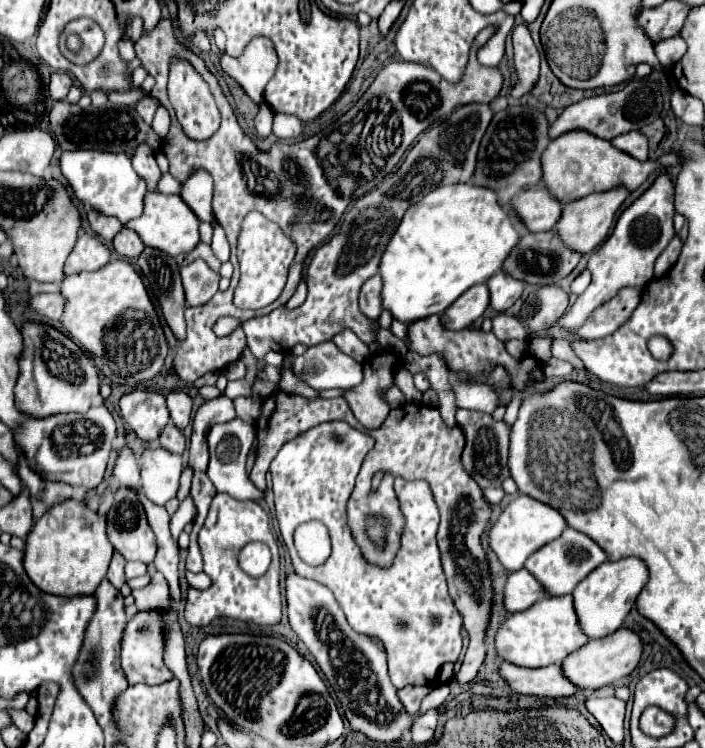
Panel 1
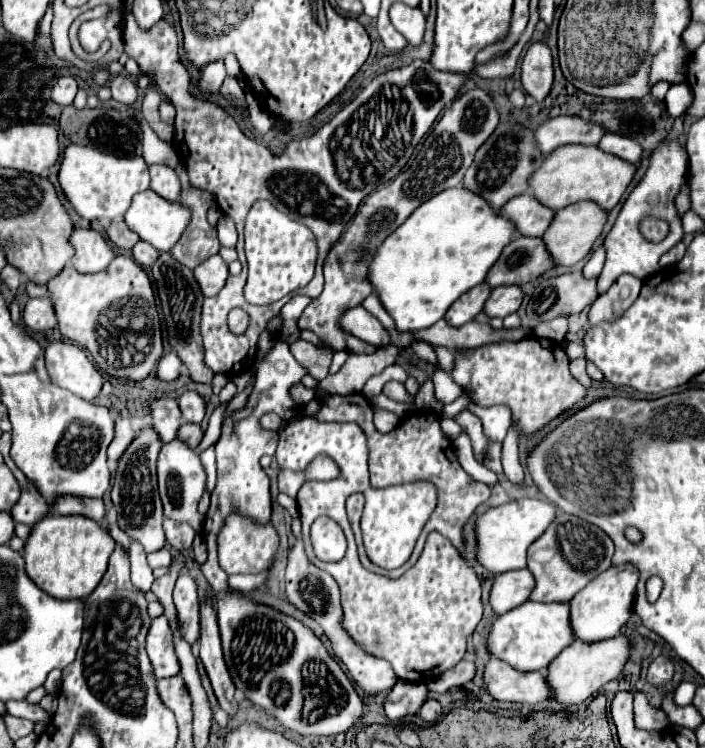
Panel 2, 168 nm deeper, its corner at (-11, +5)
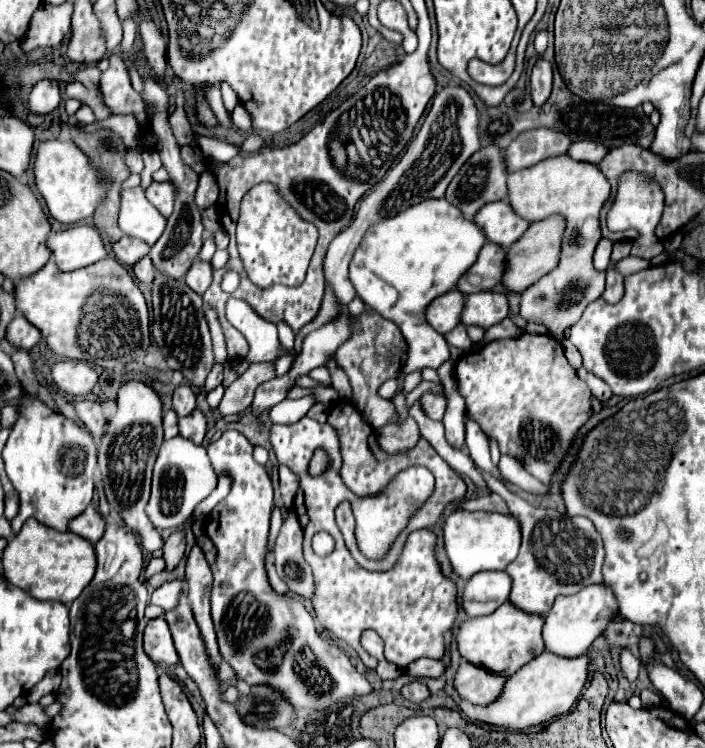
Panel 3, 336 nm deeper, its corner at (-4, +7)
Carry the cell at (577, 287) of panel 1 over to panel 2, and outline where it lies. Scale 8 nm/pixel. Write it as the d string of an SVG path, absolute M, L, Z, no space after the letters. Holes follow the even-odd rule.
M601 245L601 247L595 249L595 251L591 253L591 257L587 259L587 263L585 263L585 267L583 267L585 275L587 275L587 277L599 277L601 269L603 269L603 263L605 263L605 247Z

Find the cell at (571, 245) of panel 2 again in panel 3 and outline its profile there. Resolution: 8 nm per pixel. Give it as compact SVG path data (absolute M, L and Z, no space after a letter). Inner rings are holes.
M552 215L532 223L530 229L508 249L508 269L502 277L504 287L510 291L524 291L540 277L550 273L560 261L560 245L562 245L564 229L566 229L566 221L560 215Z

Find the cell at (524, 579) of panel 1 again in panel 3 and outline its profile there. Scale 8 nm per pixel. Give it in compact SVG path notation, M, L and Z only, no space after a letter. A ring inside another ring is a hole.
M486 571L476 573L468 579L462 595L462 607L468 617L482 617L494 613L512 589L512 581L506 571Z

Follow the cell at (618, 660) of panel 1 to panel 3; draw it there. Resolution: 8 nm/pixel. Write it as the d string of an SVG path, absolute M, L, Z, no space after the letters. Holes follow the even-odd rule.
M544 651L534 661L518 669L512 677L508 677L502 697L496 699L492 705L482 707L482 705L472 705L470 701L462 701L460 709L474 723L490 723L510 731L526 731L528 727L534 727L538 723L570 713L572 705L578 701L588 681L590 661L592 661L590 653L568 659L568 657L556 657L554 653Z

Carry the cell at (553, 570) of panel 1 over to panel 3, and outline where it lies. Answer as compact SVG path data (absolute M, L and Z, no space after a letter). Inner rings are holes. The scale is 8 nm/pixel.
M476 467L484 477L486 487L492 493L498 493L510 513L514 513L522 527L522 547L518 557L506 567L512 577L512 593L510 601L526 611L546 615L552 609L556 595L574 595L582 587L590 583L602 581L602 563L604 563L604 545L598 529L586 517L570 517L568 513L560 513L556 509L542 509L526 503L512 491L508 491L496 477L488 471Z

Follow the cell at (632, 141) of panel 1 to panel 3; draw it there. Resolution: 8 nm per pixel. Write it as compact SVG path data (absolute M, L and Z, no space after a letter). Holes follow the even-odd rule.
M576 141L576 143L570 145L568 155L570 155L572 159L588 161L588 163L596 163L596 165L598 165L598 163L606 157L608 151L610 151L608 147L604 147L604 145L596 143L596 141Z

